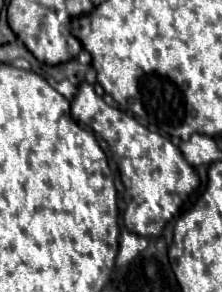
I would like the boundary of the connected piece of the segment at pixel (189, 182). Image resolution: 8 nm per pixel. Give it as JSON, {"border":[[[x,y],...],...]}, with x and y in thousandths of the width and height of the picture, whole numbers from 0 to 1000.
{"border":[[[396,284],[351,291],[351,315],[320,346],[320,370],[324,401],[450,455],[505,517],[505,545],[532,565],[541,613],[568,647],[568,784],[640,812],[694,812],[730,798],[748,764],[838,702],[856,668],[901,634],[883,586],[829,551],[811,510],[775,497],[775,483],[631,428],[599,394],[486,360],[459,332],[432,325],[423,295]]]}

